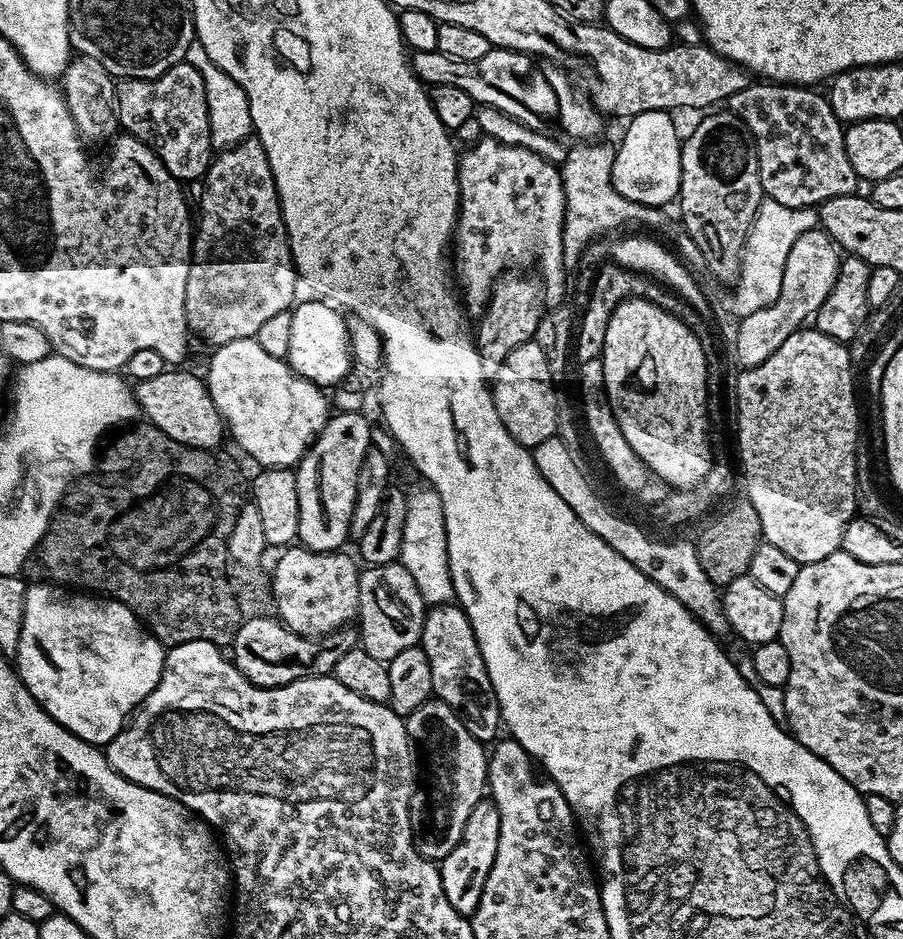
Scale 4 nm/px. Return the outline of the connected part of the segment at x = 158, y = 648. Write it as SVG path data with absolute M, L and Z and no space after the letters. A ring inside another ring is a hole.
M51 582L43 583L28 584L14 667L32 697L43 704L61 726L88 744L107 746L154 686L158 686L160 675L164 673L165 645L122 602L99 594L69 590Z

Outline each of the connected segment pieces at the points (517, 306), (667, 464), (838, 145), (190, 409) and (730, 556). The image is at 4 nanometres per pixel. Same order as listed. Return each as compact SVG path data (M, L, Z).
M509 270L496 281L492 288L492 297L479 317L480 325L475 325L474 339L478 358L482 362L484 379L495 381L496 375L510 358L510 350L529 343L533 339L539 320L546 311L546 301L541 281L535 275L520 276L519 271Z
M629 298L624 300L614 310L610 318L610 326L606 326L606 342L602 359L604 362L604 392L608 396L608 405L614 410L614 418L618 418L618 426L622 426L622 435L626 442L634 446L634 454L646 462L649 473L660 480L665 480L672 490L691 490L697 488L704 481L710 466L714 462L714 453L710 443L710 425L708 422L708 393L707 388L707 354L705 345L687 327L675 311L667 312L664 308L656 305L657 301L652 298Z
M749 82L738 94L734 94L727 100L727 111L733 112L742 122L752 131L752 136L756 140L756 149L758 150L758 170L762 178L762 190L767 199L778 202L782 206L791 208L812 208L824 203L831 196L850 196L857 191L858 177L854 166L850 166L850 158L846 158L846 146L844 145L845 125L832 112L832 107L828 101L827 95L816 93L817 89L812 86L801 86L798 84L782 84L779 82Z
M165 370L135 385L136 401L140 403L143 419L186 446L219 449L219 444L226 440L226 425L218 406L214 406L214 398L210 398L207 383L192 372L180 371L184 370Z
M747 498L732 499L725 499L699 525L700 533L694 536L698 562L702 562L702 570L706 570L706 578L710 578L710 582L718 586L734 582L734 578L748 575L750 558L754 558L754 550L758 550L758 546L762 543L758 510L754 510L754 506Z

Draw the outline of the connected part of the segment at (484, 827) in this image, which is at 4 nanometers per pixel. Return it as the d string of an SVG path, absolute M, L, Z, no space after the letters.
M485 798L470 810L458 846L454 846L454 850L438 864L442 890L446 890L446 899L458 914L471 918L474 910L478 910L478 898L482 898L482 886L486 886L490 866L494 866L494 854L498 854L498 806L491 798Z

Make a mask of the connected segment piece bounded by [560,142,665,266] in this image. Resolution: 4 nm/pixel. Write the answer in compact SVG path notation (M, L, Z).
M576 142L568 148L564 163L560 168L560 177L564 183L566 194L566 214L564 215L564 233L562 234L562 250L564 251L564 262L568 266L579 265L580 256L585 248L593 242L599 241L604 236L615 233L615 228L623 224L649 224L656 228L664 220L664 212L659 208L648 208L638 202L630 202L630 198L622 198L622 194L616 192L612 184L612 171L614 170L614 158L616 148L613 145L600 144L601 142Z

